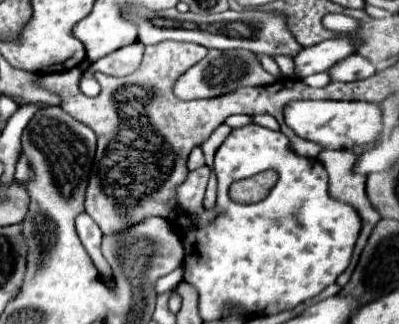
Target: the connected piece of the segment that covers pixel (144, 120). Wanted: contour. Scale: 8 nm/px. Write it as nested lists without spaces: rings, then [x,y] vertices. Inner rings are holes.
[[[161,42],[155,46],[147,46],[143,54],[141,66],[123,78],[107,76],[95,72],[97,82],[101,84],[101,92],[95,98],[85,96],[79,90],[81,70],[72,68],[61,74],[41,76],[41,82],[47,84],[49,90],[57,92],[61,100],[61,108],[71,114],[75,120],[91,126],[97,134],[97,154],[95,164],[89,176],[89,186],[85,190],[85,212],[99,224],[101,232],[119,234],[127,228],[143,222],[151,216],[161,216],[167,220],[179,218],[179,226],[189,226],[185,214],[177,216],[177,186],[187,178],[187,156],[189,152],[203,144],[215,128],[219,128],[225,118],[233,114],[271,114],[279,124],[281,132],[291,140],[291,150],[301,150],[305,158],[317,158],[323,150],[317,142],[299,138],[291,132],[291,128],[283,122],[283,104],[291,100],[365,100],[365,94],[357,92],[337,92],[337,82],[331,82],[325,88],[311,88],[303,84],[303,80],[277,80],[265,88],[239,88],[221,98],[193,100],[185,102],[175,98],[173,84],[179,74],[195,66],[207,48],[199,44],[187,42]],[[115,140],[115,150],[107,150]]]

